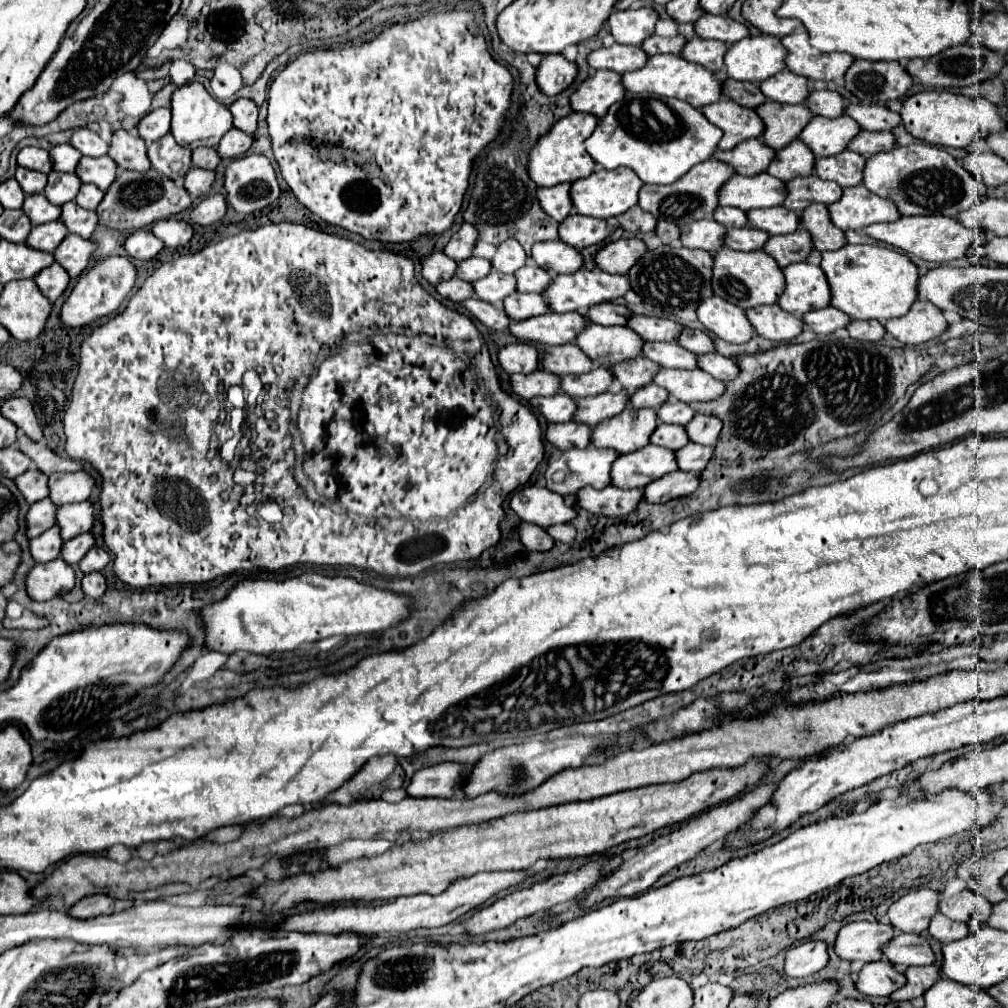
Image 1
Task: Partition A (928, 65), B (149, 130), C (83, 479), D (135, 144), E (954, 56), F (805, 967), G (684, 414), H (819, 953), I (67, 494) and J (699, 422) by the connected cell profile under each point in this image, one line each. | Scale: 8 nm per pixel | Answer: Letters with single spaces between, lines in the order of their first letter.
A E
B
C I
D
F H
G
J

